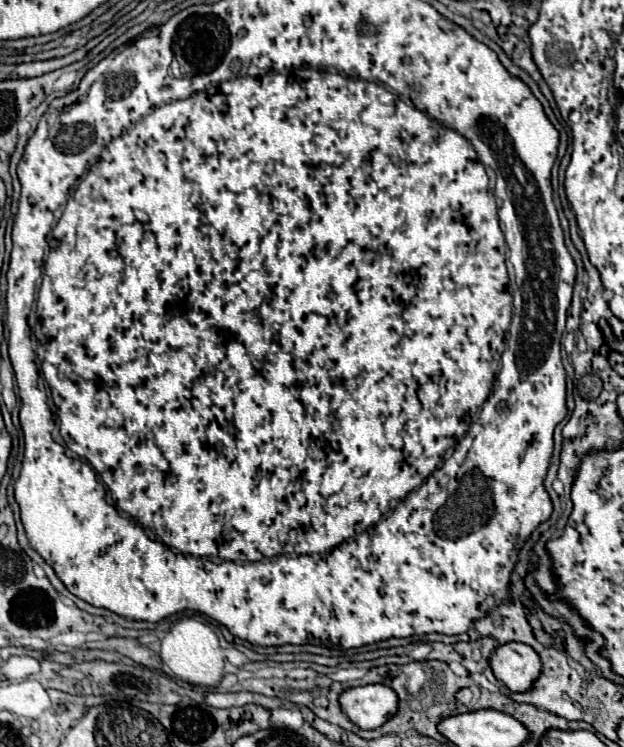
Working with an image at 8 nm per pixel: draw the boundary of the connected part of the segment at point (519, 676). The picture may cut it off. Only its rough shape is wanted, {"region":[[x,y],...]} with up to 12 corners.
{"region":[[498,644],[490,668],[512,692],[540,674],[540,656],[526,644]]}

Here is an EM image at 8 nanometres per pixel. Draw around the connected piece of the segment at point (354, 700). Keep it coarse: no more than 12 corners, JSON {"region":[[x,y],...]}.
{"region":[[384,684],[344,690],[340,708],[362,730],[398,708]]}

